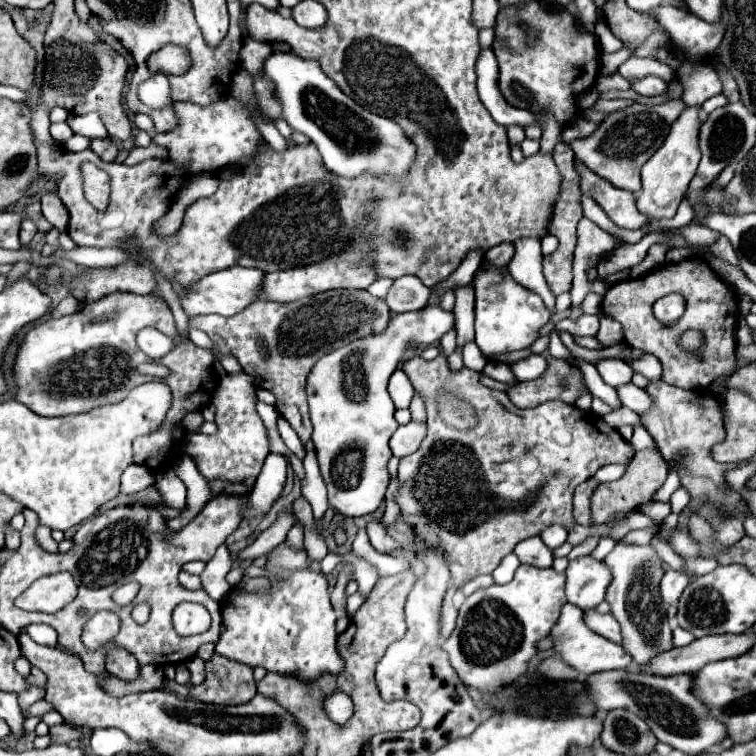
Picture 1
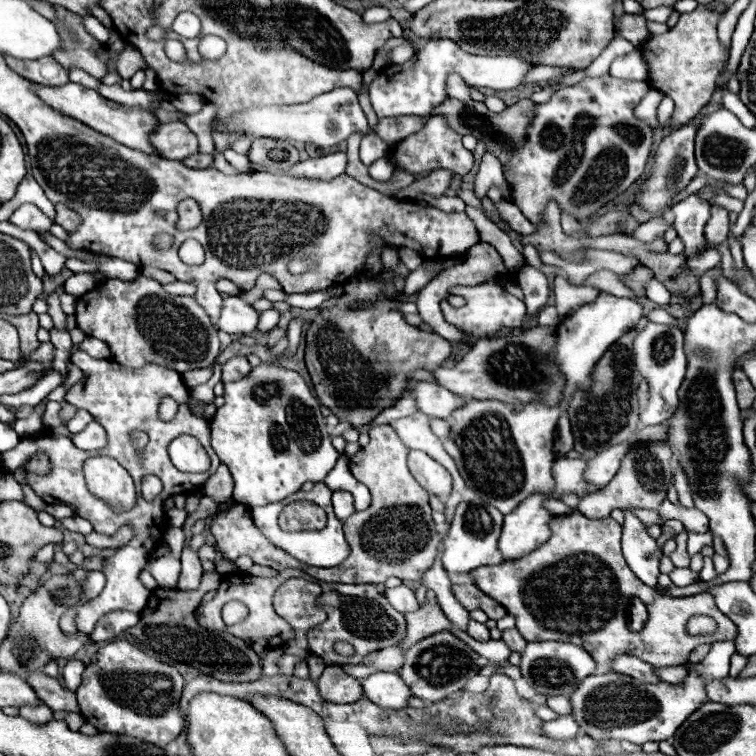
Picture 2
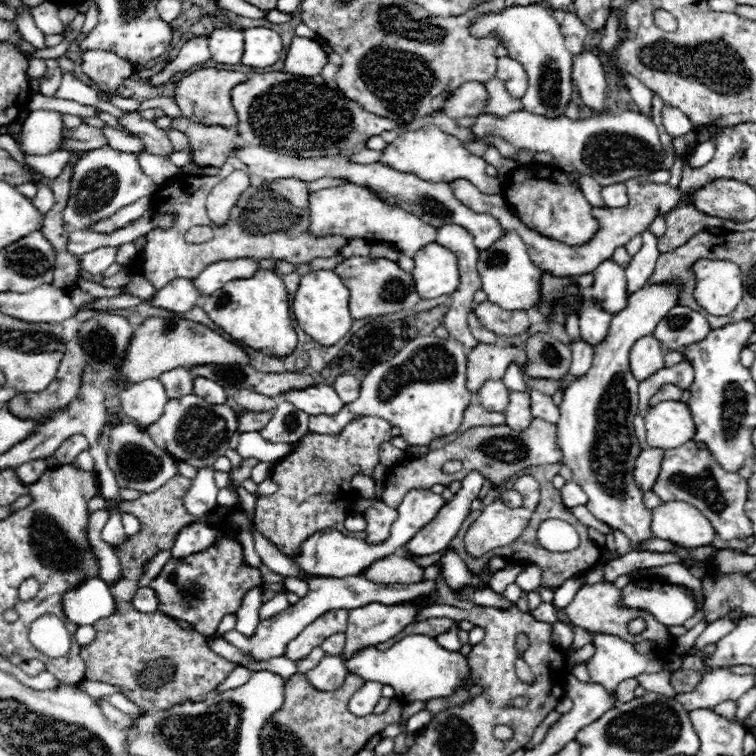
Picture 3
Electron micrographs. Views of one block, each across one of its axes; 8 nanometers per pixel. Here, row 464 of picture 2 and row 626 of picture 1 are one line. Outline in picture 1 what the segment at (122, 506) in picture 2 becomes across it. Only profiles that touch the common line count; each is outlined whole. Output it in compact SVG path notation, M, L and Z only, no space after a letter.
M97 612L84 626L82 642L94 652L106 642L112 642L120 632L120 618L114 612Z

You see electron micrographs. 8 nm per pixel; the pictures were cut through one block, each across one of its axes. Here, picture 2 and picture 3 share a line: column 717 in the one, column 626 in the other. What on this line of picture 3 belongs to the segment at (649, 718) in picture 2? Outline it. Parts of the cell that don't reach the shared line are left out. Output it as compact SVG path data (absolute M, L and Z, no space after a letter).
M592 634L594 636L594 656L586 662L590 672L590 682L600 684L608 694L616 694L616 688L626 678L638 674L654 674L662 670L660 658L654 654L638 654L630 642L624 642L610 634Z

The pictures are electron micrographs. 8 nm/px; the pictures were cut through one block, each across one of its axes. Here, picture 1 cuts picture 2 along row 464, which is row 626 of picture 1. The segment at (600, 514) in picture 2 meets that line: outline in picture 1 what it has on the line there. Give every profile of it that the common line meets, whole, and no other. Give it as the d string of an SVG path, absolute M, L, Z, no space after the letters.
M618 542L604 562L614 574L614 580L606 592L606 602L612 608L612 616L622 626L622 646L636 664L648 664L654 656L672 648L672 630L658 596L658 584L664 574L662 560L652 546L628 546Z

